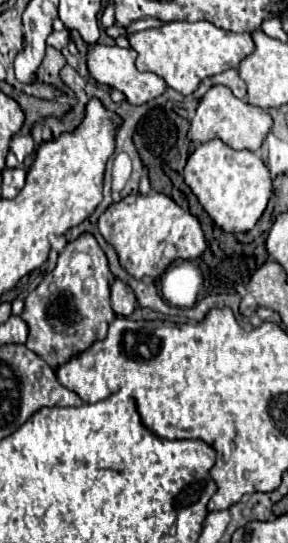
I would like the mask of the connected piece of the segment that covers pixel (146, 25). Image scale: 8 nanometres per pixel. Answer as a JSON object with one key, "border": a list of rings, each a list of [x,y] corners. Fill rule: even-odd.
{"border":[[[148,17],[148,18],[137,20],[136,22],[131,23],[126,28],[126,30],[127,30],[127,34],[130,35],[137,31],[143,31],[143,30],[153,28],[153,27],[161,27],[165,24],[166,24],[165,22],[162,22],[158,19]]]}

